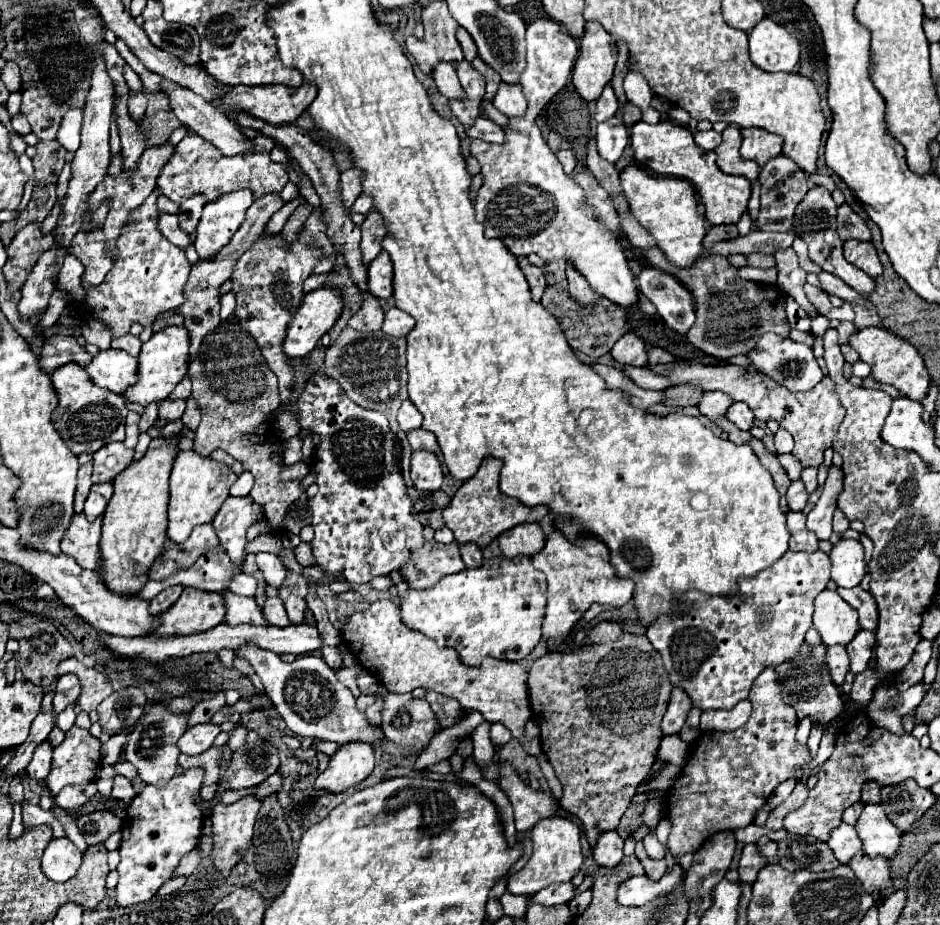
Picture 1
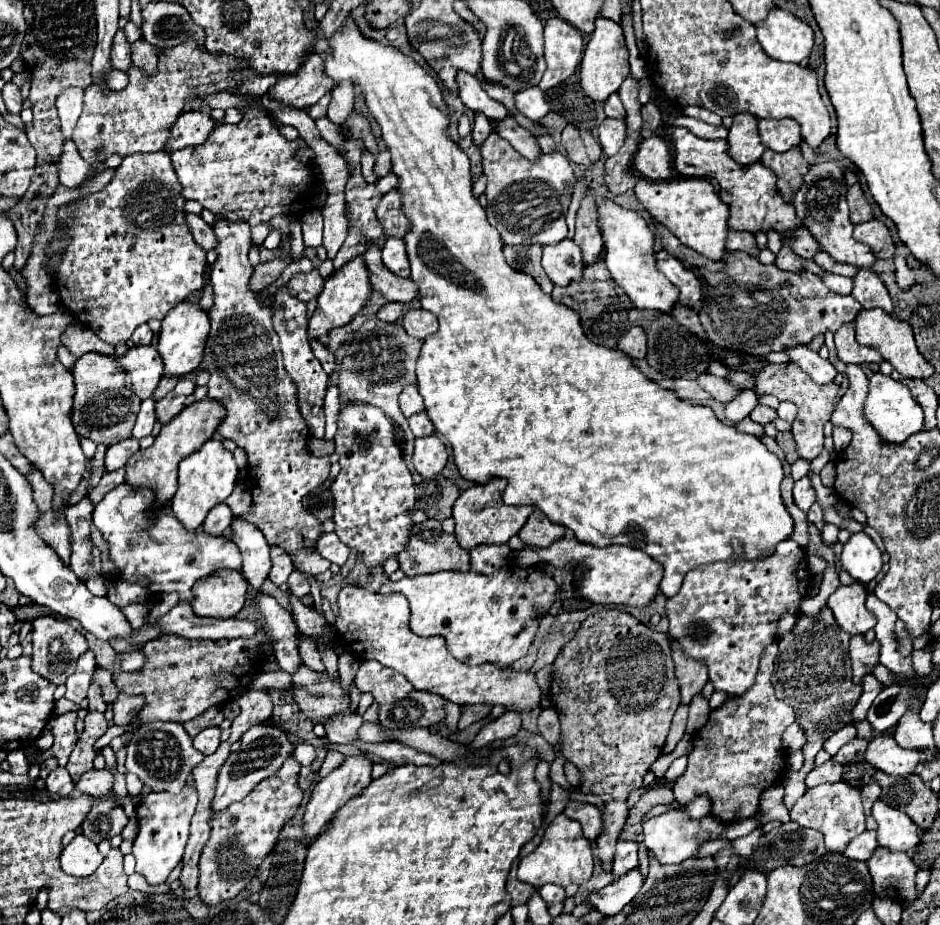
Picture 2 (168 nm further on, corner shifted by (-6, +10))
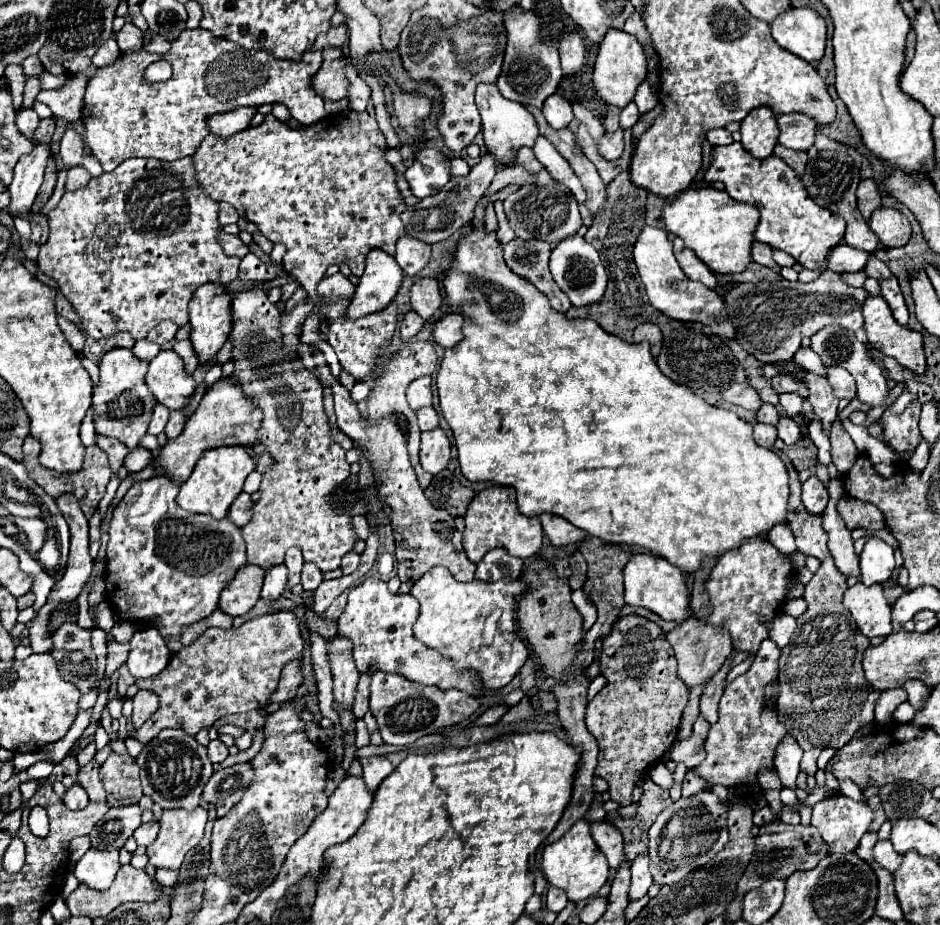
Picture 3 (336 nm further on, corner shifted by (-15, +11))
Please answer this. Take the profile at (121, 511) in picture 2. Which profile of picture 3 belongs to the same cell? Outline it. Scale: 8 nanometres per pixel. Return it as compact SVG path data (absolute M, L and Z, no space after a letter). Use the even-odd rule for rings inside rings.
M157 475L153 479L147 479L147 481L139 481L135 483L127 495L119 501L119 505L115 507L115 513L113 513L113 519L111 519L111 529L109 529L109 545L107 545L107 577L105 577L105 583L107 583L107 601L115 607L117 615L121 621L129 621L133 625L137 623L149 623L151 627L159 629L159 633L163 635L165 641L179 641L181 639L181 633L185 627L209 617L217 605L219 605L219 595L221 591L229 585L229 581L235 577L237 569L241 565L247 563L247 557L245 557L245 549L243 549L243 535L241 535L241 529L229 521L227 517L217 521L213 517L205 517L205 515L197 515L197 513L189 513L189 511L183 511L177 503L175 503L175 497L179 493L179 487L165 475Z

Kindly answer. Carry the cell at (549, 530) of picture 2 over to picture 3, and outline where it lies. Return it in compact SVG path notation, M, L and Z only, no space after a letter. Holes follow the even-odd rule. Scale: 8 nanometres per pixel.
M543 513L543 515L539 515L539 521L543 525L545 535L549 537L549 541L555 547L575 545L575 543L581 543L587 537L587 533L583 533L583 529L571 525L563 517L557 517L557 515L551 515L551 513Z

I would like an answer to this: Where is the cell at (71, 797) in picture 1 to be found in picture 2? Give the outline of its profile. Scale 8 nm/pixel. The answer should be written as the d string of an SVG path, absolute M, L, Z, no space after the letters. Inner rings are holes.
M88 770L82 778L74 784L76 790L82 790L90 796L104 796L112 792L112 774L108 770Z

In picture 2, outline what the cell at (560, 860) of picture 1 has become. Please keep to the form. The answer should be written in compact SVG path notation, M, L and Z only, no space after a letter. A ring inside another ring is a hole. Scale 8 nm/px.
M558 814L552 820L552 824L546 828L546 834L544 834L540 846L532 854L528 854L526 858L520 860L518 880L526 882L526 884L532 884L534 888L540 888L548 882L560 884L560 886L568 886L570 882L582 884L590 878L592 864L594 864L592 844L584 838L582 826L578 822L566 818L564 814Z

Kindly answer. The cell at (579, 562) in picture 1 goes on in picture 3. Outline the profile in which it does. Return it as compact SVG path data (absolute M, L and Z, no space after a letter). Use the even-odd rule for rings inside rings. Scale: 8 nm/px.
M637 553L625 565L623 575L625 575L625 601L627 601L627 605L645 607L645 609L657 613L661 619L675 621L677 625L691 617L691 595L689 595L689 589L685 583L685 575L681 573L681 569L671 565L667 559Z

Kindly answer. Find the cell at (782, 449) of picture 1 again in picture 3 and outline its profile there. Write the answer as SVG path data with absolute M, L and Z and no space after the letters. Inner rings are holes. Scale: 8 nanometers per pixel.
M781 393L781 395L779 395L779 403L781 403L781 407L783 407L787 413L795 415L795 413L801 413L803 397L797 395L797 393Z

